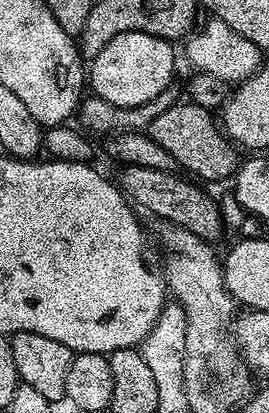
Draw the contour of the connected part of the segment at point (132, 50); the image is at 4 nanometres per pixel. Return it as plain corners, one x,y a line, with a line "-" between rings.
127,32
115,36
87,66
87,82
96,97
116,106
142,106
159,92
170,89
173,78
173,50
164,38
143,32

